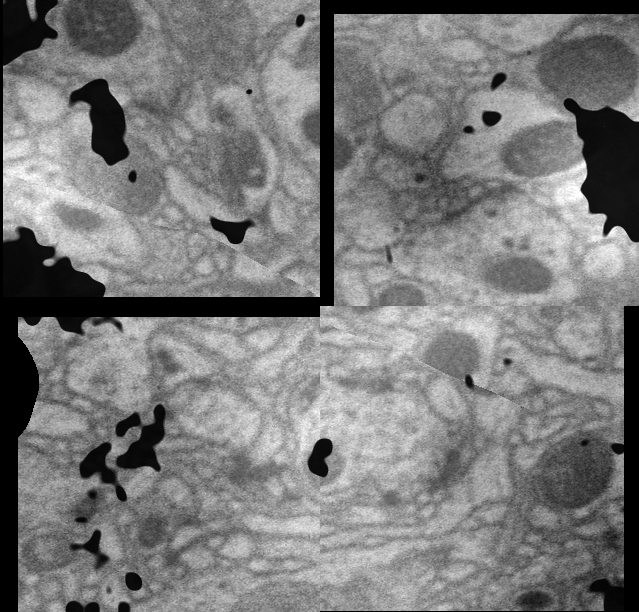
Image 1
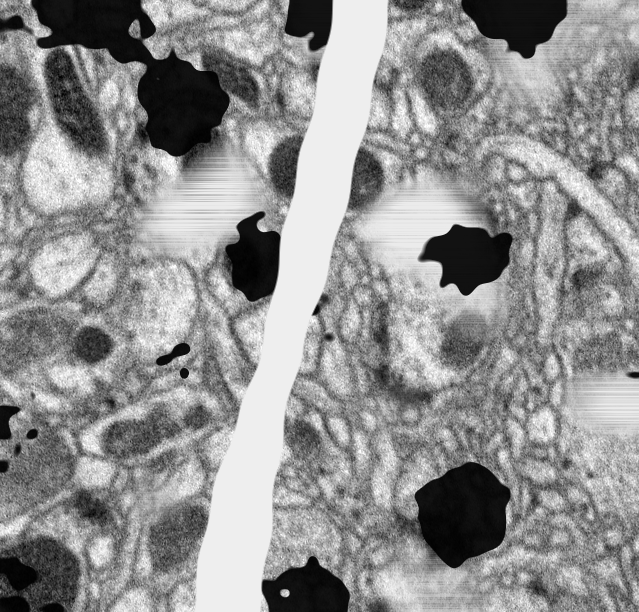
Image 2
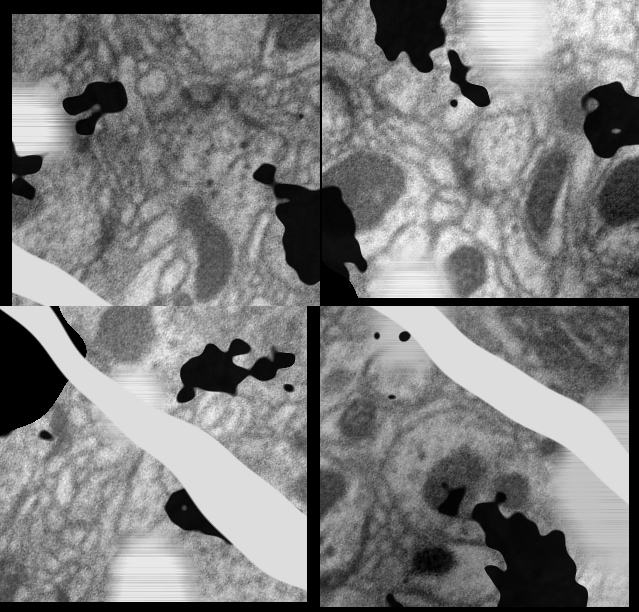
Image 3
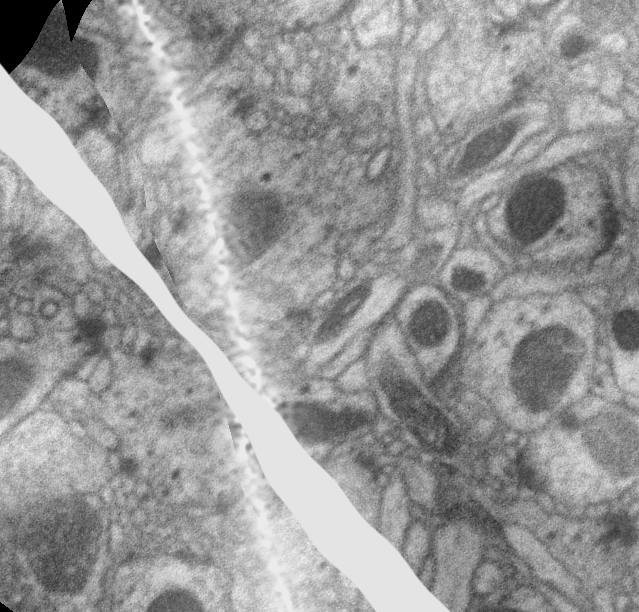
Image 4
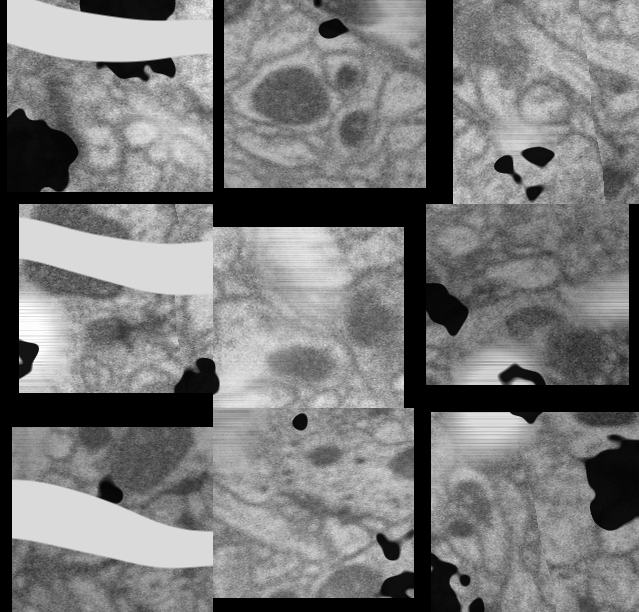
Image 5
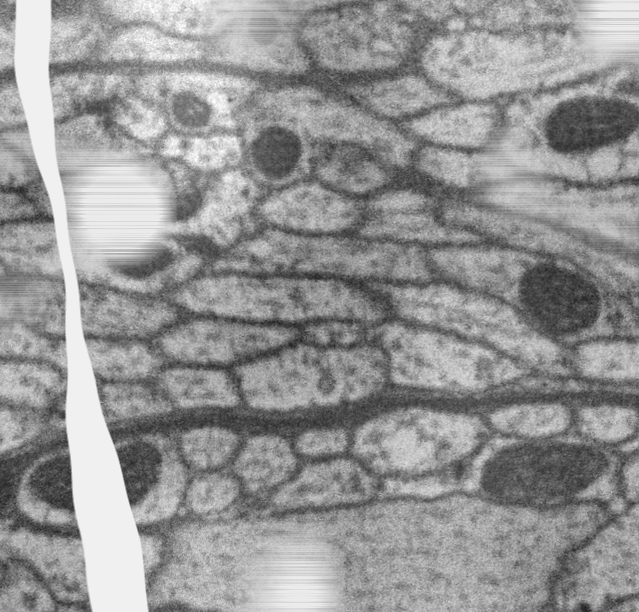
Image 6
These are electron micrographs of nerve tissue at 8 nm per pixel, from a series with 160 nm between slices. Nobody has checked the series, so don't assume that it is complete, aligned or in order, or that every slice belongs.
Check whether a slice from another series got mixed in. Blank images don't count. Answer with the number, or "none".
6

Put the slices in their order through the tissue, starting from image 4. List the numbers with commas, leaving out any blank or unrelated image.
4, 3, 2, 1, 5

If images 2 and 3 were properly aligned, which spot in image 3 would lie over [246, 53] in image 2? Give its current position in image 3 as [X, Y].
[511, 220]

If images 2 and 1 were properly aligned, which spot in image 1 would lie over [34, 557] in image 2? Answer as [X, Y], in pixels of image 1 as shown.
[128, 16]

